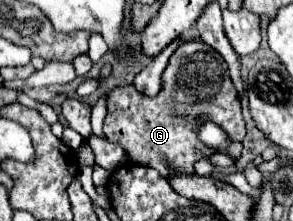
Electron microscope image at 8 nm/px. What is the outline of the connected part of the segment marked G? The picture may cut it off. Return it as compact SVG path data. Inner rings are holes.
M201 40L183 42L173 52L167 68L163 70L161 90L155 98L137 92L133 84L117 86L109 92L107 108L109 112L103 126L107 140L123 146L125 154L133 162L155 168L163 178L169 178L171 174L195 174L193 164L215 154L213 148L205 148L205 144L197 140L193 124L189 124L189 120L181 120L181 116L213 120L225 130L229 140L241 142L245 138L241 102L237 88L233 88L227 64L221 60L221 54L213 52L213 48ZM173 112L177 112L177 116L173 116Z

